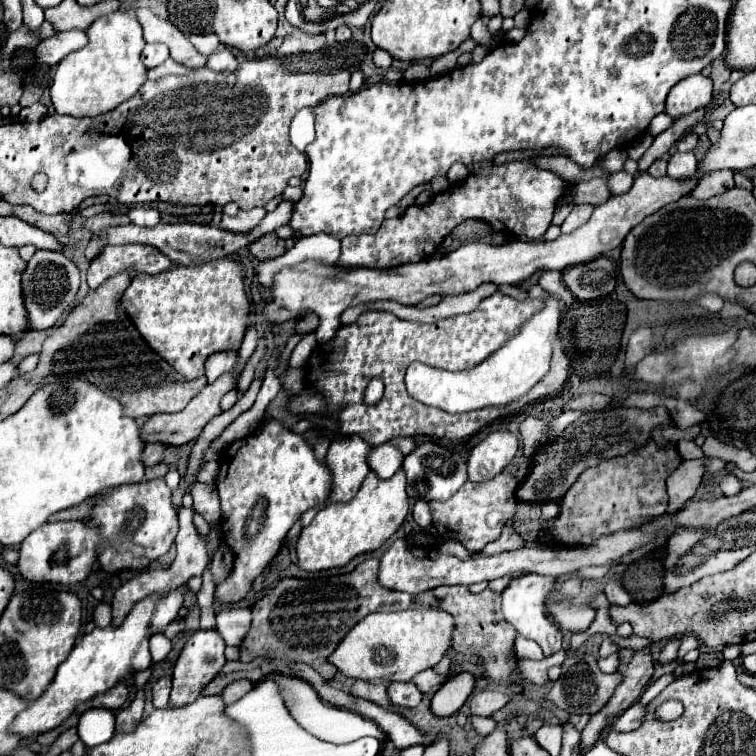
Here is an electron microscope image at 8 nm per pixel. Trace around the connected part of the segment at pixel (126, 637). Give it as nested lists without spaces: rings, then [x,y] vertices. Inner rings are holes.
[[[185,587],[175,589],[167,597],[155,597],[155,595],[147,597],[133,607],[133,611],[127,615],[121,627],[109,625],[105,629],[93,629],[89,635],[81,637],[81,641],[75,645],[67,661],[61,663],[61,667],[57,669],[57,675],[51,681],[51,685],[45,689],[45,693],[33,703],[29,703],[15,717],[9,733],[27,739],[31,735],[51,731],[57,725],[61,725],[69,715],[73,715],[79,703],[109,691],[119,679],[127,677],[129,673],[147,669],[151,665],[149,635],[161,633],[179,615],[183,607],[183,595],[185,595]]]

